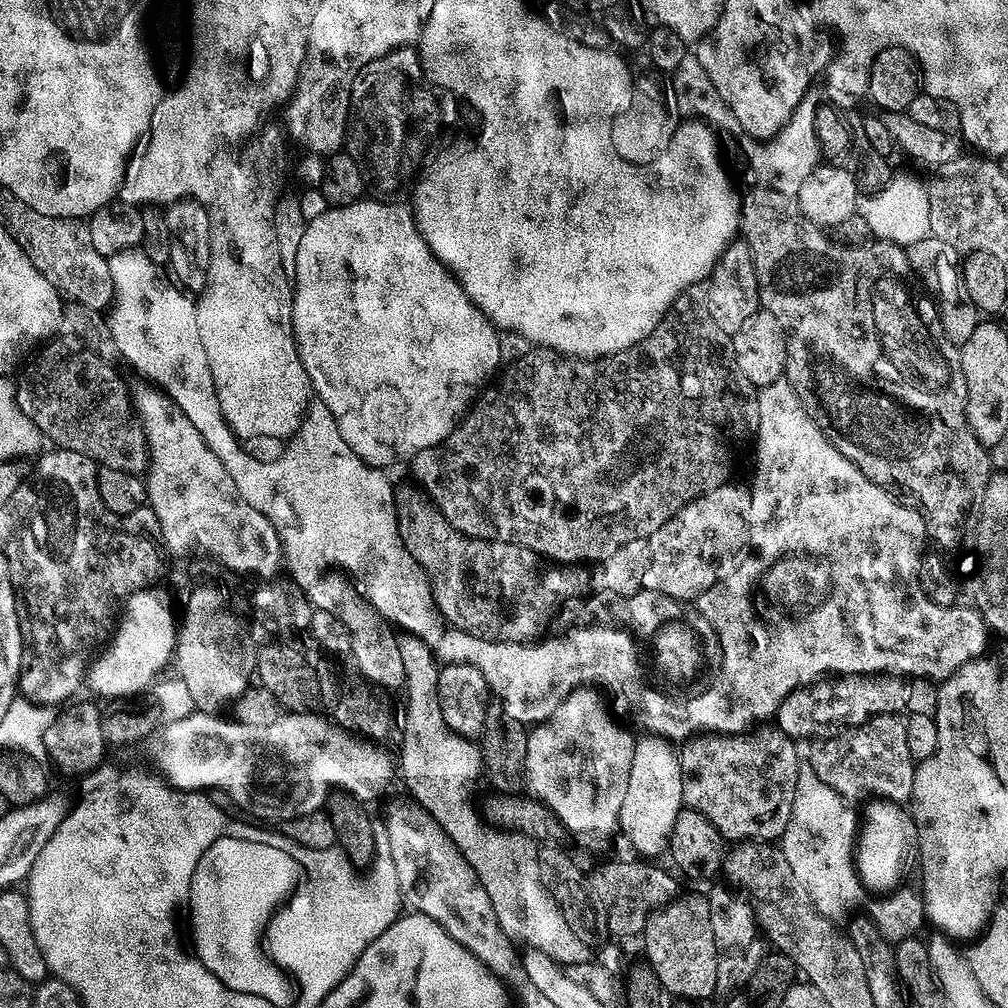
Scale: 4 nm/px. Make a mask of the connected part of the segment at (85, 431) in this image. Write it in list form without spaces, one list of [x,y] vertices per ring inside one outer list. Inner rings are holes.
[[[57,334],[45,339],[15,373],[16,401],[22,414],[34,422],[41,437],[45,441],[53,440],[56,448],[74,450],[74,454],[86,454],[86,458],[90,458],[99,467],[140,476],[147,473],[150,465],[144,426],[136,411],[133,393],[130,388],[128,392],[123,378],[112,366],[109,361],[98,358],[98,354],[91,352],[77,336]]]

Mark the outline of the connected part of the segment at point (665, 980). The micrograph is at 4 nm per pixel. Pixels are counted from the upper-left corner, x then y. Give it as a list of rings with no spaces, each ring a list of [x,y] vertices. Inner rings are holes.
[[[707,895],[677,898],[650,916],[642,933],[646,963],[654,970],[661,989],[684,1000],[704,1000],[717,991],[720,952],[710,927]]]

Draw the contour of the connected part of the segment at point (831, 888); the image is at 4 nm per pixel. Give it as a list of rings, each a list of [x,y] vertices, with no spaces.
[[[811,765],[800,767],[795,783],[790,821],[778,841],[778,847],[811,904],[823,917],[840,926],[866,902],[865,885],[855,866],[854,849],[858,832],[858,812],[849,801],[814,774]]]

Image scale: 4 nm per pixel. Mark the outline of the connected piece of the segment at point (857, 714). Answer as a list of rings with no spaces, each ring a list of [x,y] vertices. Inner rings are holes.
[[[865,674],[863,676],[844,676],[841,678],[825,678],[815,684],[809,684],[807,688],[798,688],[795,692],[785,698],[780,704],[780,709],[775,714],[775,719],[779,720],[856,720],[852,722],[863,722],[865,720],[873,720],[876,716],[887,716],[889,714],[903,713],[903,708],[908,704],[908,688],[903,679],[895,674]]]

